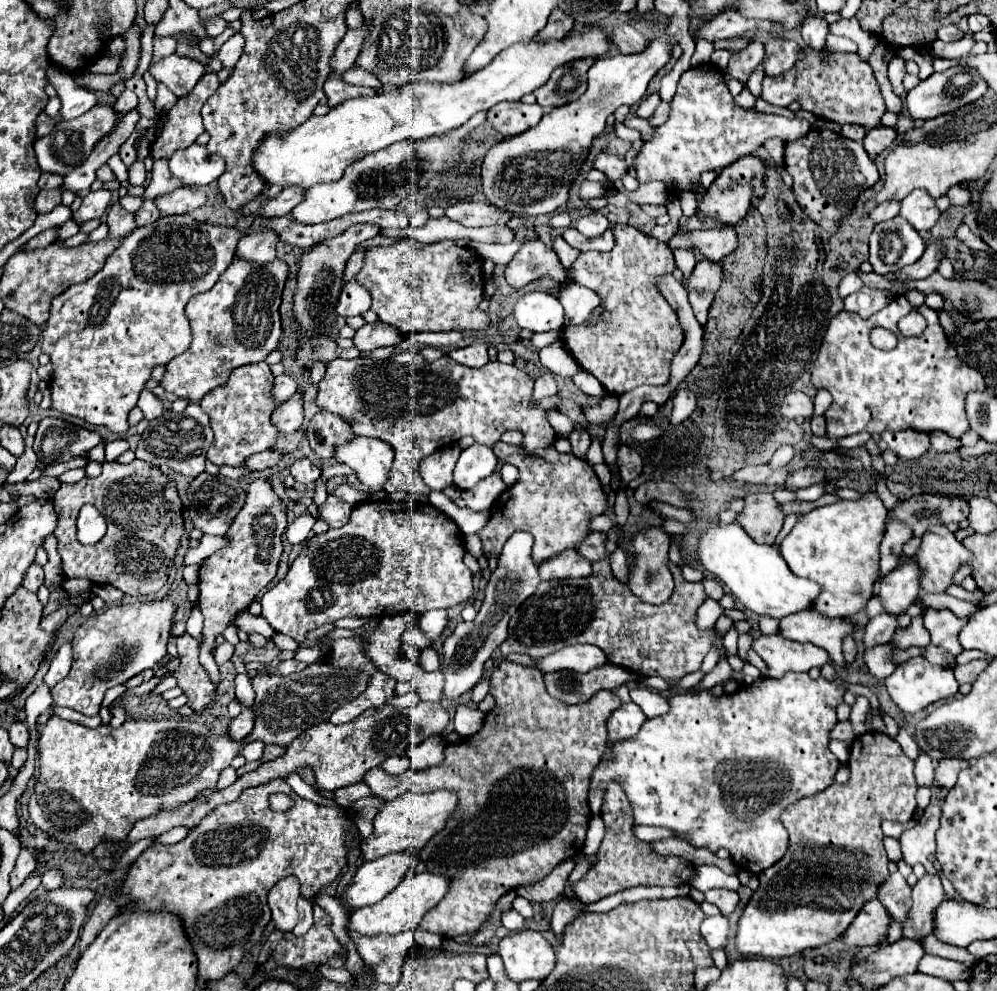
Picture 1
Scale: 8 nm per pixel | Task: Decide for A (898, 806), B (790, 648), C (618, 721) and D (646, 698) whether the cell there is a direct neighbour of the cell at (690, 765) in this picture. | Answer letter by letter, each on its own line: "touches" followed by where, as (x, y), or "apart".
A: touches (788, 841)
B: touches (785, 674)
C: touches (627, 738)
D: touches (664, 713)

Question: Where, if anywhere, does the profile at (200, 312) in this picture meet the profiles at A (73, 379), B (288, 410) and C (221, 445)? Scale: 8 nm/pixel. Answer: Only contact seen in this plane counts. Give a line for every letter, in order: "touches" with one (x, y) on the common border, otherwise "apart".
A: touches (187, 316)
B: apart
C: touches (229, 376)

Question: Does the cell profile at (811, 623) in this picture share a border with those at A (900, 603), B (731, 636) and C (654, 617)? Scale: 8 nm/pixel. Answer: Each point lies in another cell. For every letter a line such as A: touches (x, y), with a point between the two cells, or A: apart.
A: apart
B: apart
C: apart

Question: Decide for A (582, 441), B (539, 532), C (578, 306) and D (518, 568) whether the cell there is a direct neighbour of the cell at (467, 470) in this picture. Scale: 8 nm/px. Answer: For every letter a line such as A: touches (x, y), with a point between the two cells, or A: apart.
A: apart
B: touches (494, 453)
C: apart
D: apart

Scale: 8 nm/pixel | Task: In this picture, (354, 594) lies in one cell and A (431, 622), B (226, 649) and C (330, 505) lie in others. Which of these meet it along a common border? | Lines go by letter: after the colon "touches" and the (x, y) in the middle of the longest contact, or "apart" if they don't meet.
A: touches (431, 608)
B: apart
C: touches (344, 523)

